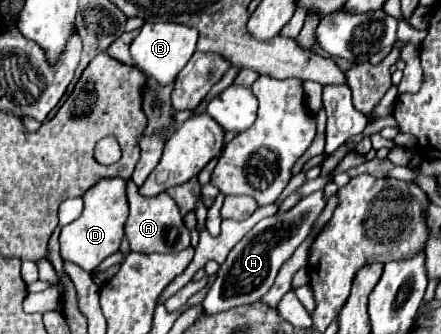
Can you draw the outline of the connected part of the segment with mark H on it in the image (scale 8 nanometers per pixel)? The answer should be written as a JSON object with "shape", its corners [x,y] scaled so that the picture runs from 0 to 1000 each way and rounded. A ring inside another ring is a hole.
{"shape":[[[730,569],[685,593],[662,629],[653,629],[649,641],[635,647],[617,647],[617,653],[599,653],[590,671],[580,671],[526,749],[522,766],[512,772],[512,784],[499,796],[494,832],[485,844],[485,856],[476,862],[476,874],[463,892],[463,940],[494,940],[508,928],[522,928],[531,916],[549,916],[549,910],[571,910],[580,898],[590,898],[612,856],[621,850],[621,832],[635,808],[635,796],[667,760],[667,749],[694,719],[694,707],[703,701],[703,683],[712,671],[712,659],[721,653],[721,641],[735,623],[735,599],[730,599]]]}

